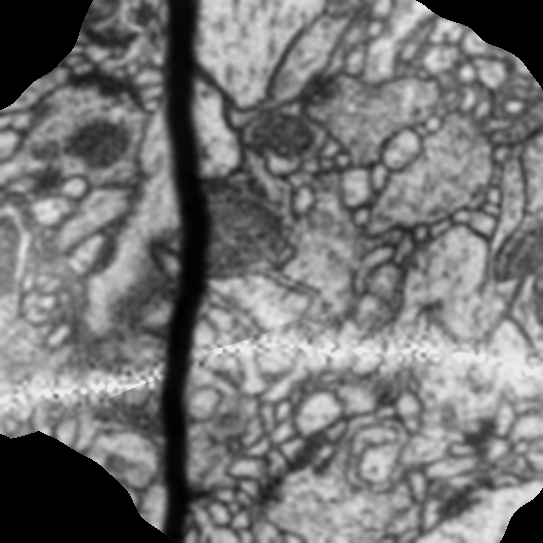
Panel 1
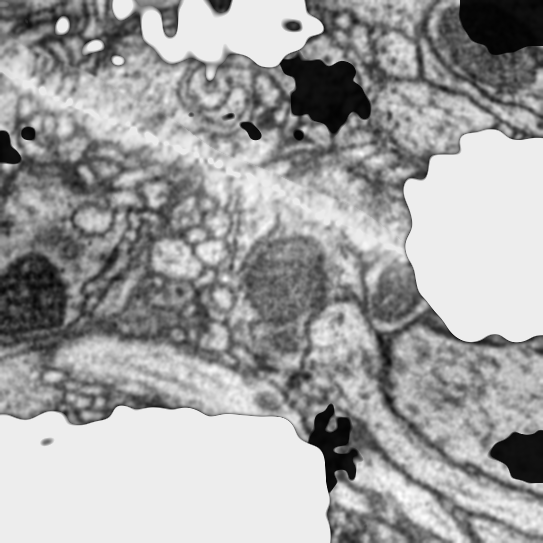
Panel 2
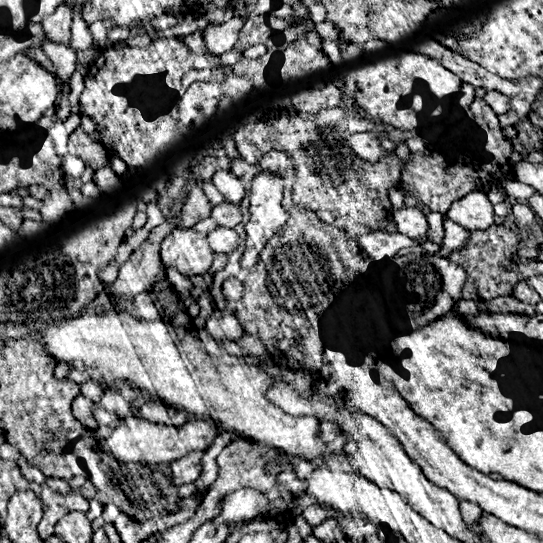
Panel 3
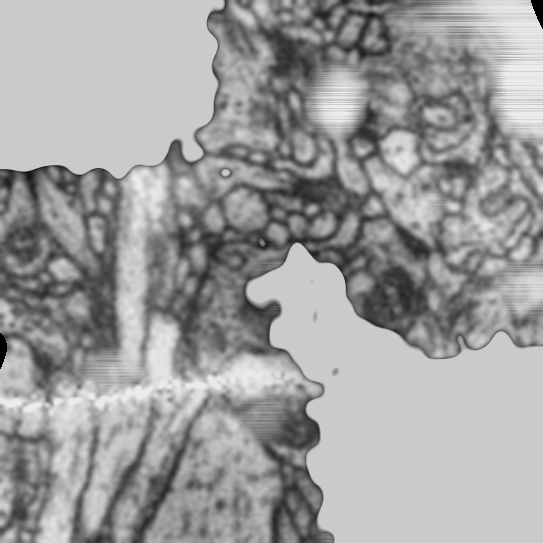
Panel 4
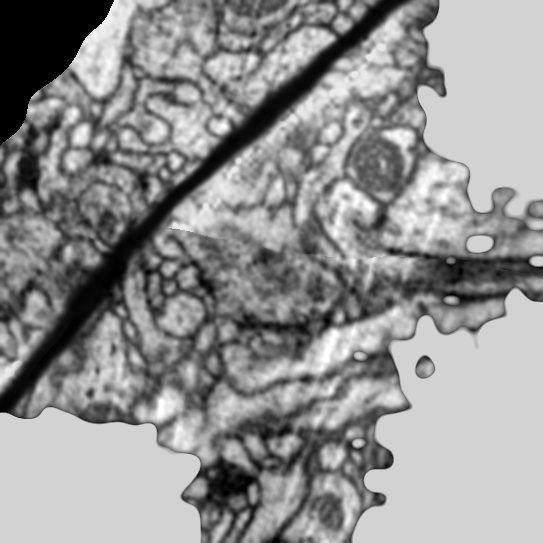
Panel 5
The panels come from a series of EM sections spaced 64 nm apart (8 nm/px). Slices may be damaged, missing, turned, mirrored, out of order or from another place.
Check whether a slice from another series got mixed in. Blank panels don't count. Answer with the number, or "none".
none

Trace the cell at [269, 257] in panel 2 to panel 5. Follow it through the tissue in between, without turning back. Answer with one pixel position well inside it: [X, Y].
[241, 270]

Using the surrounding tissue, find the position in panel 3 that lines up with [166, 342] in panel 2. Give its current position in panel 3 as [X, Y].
[180, 331]

